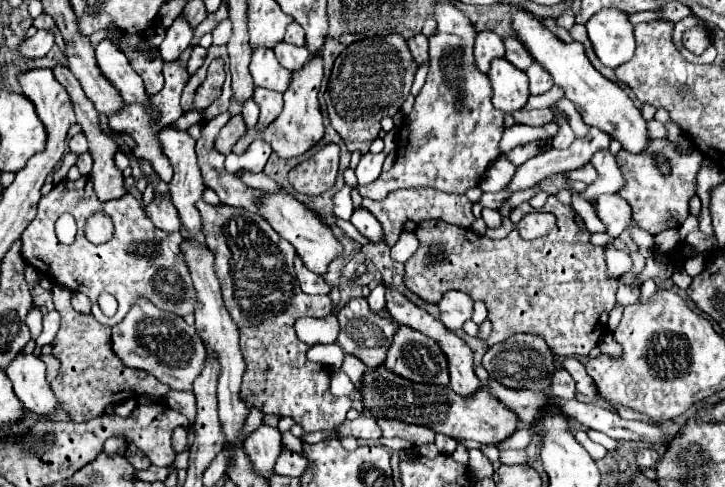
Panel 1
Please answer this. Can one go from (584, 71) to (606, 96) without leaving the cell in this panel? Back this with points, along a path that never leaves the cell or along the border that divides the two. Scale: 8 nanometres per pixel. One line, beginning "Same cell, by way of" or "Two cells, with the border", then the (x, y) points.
Same cell, by way of (599, 82)

